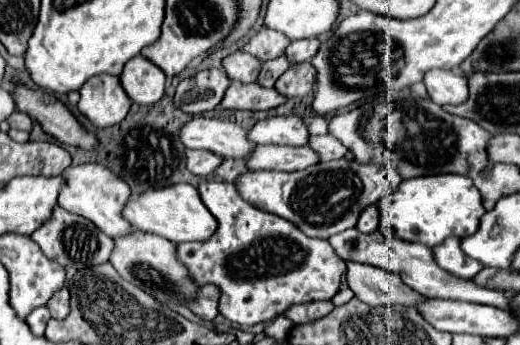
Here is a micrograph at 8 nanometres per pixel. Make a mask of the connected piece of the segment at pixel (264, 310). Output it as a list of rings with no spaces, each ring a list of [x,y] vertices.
[[[203,181],[199,185],[199,193],[207,209],[217,219],[217,233],[207,243],[179,243],[177,253],[179,259],[187,265],[191,277],[199,283],[215,283],[221,289],[219,313],[227,317],[231,323],[239,325],[255,325],[261,321],[273,321],[277,315],[285,313],[291,305],[309,303],[309,301],[327,301],[331,299],[341,285],[341,275],[345,273],[345,261],[335,255],[331,245],[325,239],[311,239],[299,231],[291,221],[261,211],[249,203],[245,203],[233,183],[225,181]]]

